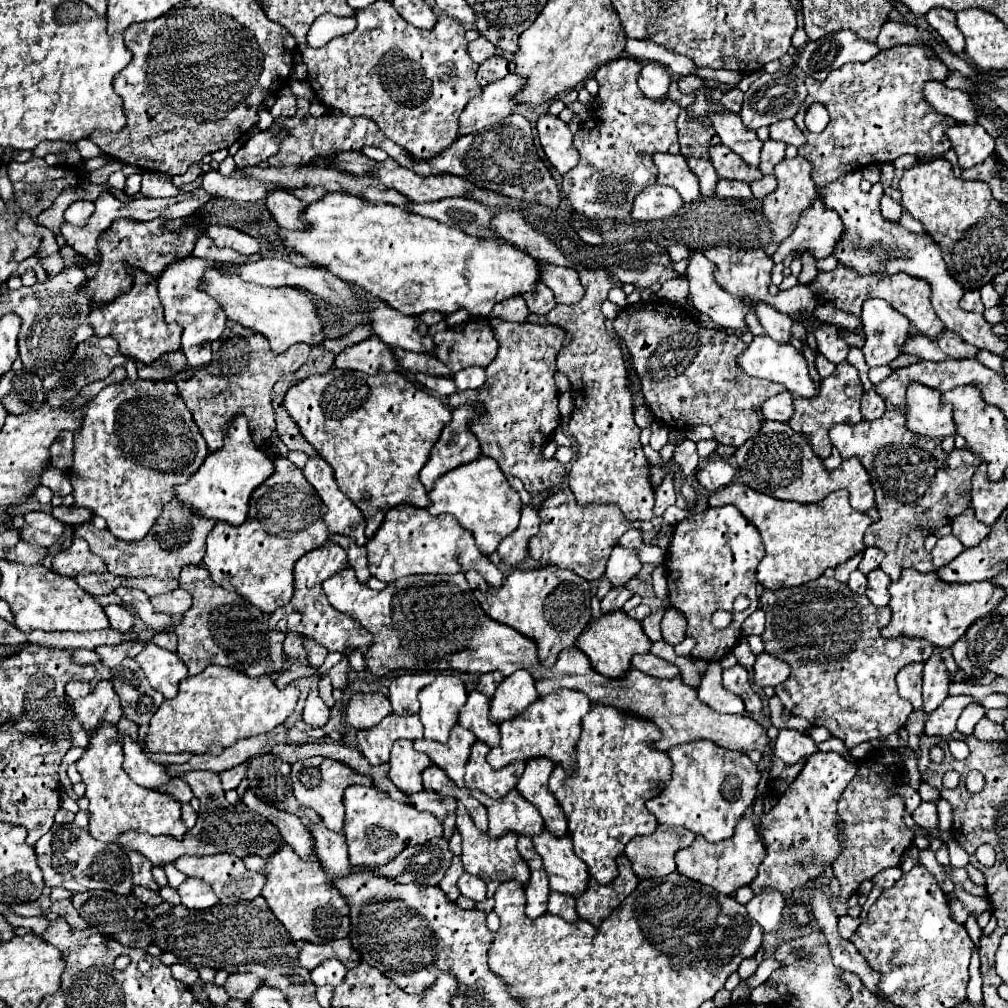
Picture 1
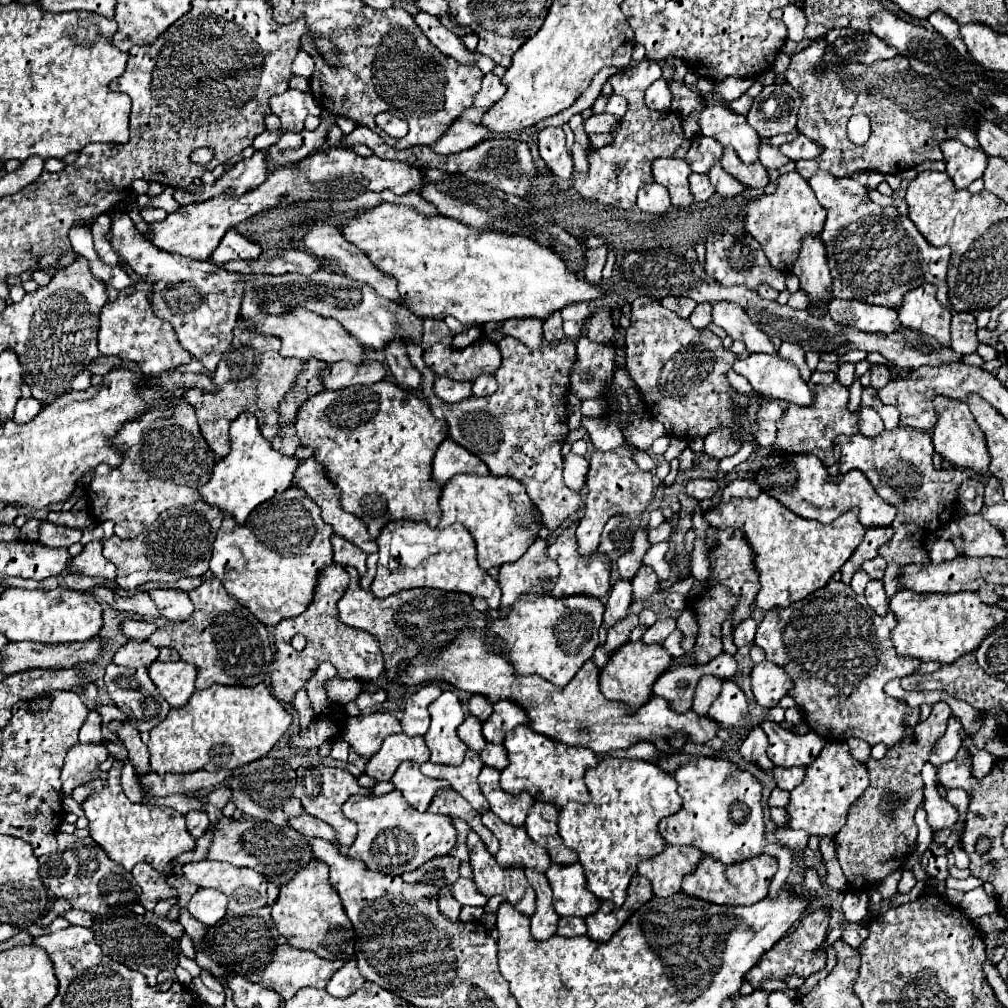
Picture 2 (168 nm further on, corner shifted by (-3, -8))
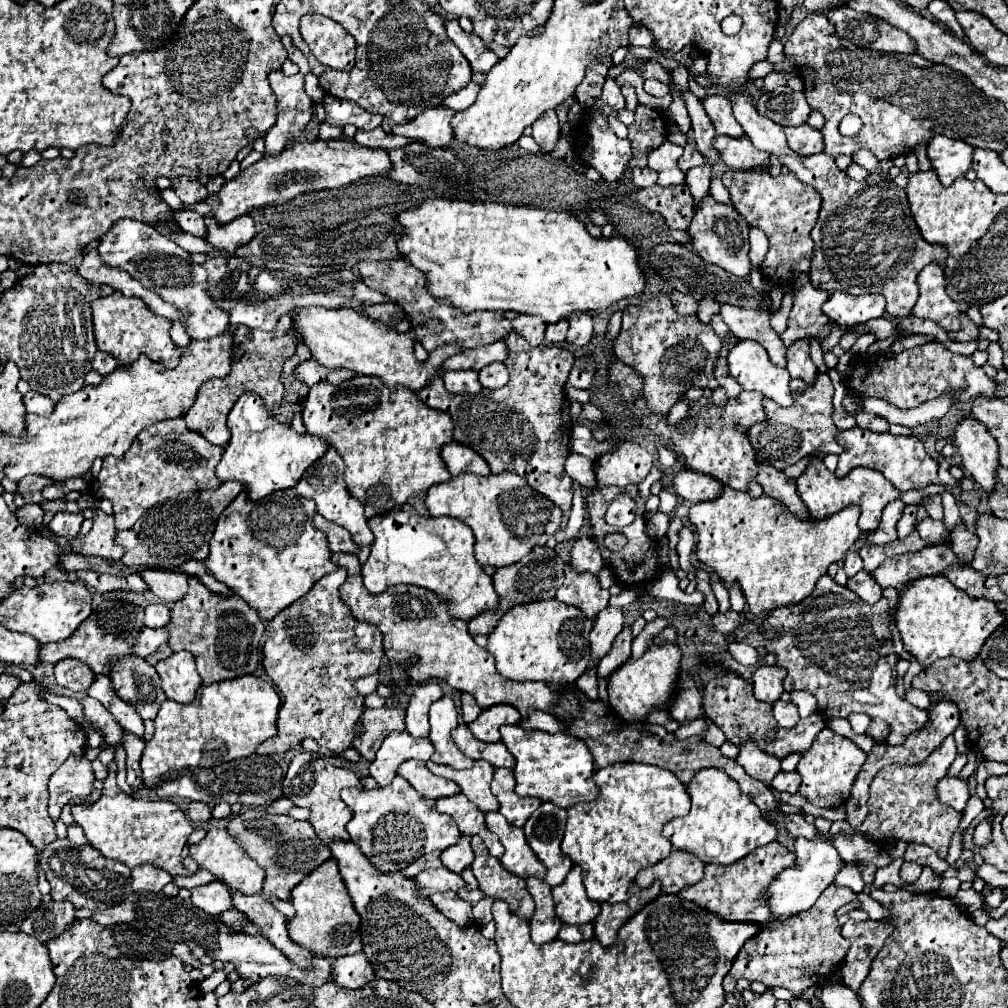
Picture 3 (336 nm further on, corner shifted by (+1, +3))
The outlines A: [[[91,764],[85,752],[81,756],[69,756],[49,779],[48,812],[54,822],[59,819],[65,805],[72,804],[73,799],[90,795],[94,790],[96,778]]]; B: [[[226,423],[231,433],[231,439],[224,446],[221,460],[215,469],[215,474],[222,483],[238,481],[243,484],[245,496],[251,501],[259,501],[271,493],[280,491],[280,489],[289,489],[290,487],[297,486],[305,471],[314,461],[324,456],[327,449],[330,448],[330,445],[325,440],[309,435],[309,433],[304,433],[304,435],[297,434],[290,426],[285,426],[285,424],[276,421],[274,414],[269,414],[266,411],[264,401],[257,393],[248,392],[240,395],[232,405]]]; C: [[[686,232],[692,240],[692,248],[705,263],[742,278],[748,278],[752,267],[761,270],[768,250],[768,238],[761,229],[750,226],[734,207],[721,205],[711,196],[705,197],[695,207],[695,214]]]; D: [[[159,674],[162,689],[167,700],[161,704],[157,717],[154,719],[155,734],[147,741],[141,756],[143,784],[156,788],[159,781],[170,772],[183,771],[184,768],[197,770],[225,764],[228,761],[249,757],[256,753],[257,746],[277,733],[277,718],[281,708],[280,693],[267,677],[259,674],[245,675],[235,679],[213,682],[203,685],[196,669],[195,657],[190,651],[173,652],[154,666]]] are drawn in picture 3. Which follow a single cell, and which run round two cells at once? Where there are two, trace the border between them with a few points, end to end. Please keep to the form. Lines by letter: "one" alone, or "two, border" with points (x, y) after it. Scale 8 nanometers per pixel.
A: one
B: one
C: two, border (750, 226), (747, 237), (749, 243), (747, 255), (752, 266)
D: two, border (201, 683), (195, 691), (194, 698), (189, 702), (167, 699)

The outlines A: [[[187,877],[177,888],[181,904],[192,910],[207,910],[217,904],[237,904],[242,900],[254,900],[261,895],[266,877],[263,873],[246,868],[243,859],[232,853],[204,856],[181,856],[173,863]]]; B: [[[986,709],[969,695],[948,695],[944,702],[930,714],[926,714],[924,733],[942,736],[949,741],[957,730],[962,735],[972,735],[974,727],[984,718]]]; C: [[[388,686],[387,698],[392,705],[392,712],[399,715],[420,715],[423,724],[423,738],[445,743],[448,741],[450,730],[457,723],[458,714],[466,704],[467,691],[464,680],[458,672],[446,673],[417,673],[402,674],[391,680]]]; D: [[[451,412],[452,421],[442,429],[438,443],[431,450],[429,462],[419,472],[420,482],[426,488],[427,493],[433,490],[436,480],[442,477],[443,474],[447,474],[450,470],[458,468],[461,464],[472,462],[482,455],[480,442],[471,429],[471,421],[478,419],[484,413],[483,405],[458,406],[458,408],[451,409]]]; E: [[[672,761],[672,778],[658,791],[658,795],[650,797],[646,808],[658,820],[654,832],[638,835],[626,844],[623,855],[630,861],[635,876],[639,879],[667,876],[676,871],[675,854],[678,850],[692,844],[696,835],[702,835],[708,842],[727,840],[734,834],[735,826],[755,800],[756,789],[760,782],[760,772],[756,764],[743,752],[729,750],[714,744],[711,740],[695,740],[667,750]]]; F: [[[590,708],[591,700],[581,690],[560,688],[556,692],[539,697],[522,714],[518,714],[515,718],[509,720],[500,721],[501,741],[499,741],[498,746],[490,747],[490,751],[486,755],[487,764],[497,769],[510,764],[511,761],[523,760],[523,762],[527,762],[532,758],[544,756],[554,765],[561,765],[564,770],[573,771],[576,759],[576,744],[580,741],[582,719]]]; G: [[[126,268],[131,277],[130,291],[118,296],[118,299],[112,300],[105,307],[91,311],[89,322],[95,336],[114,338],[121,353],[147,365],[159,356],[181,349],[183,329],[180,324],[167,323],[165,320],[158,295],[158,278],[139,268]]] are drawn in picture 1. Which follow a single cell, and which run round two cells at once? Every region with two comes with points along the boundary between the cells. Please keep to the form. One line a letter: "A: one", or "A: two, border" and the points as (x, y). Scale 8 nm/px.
A: two, border (187, 877), (196, 877), (203, 880), (219, 900)
B: two, border (973, 701), (957, 718), (957, 729)
C: two, border (436, 674), (434, 679), (416, 695), (419, 703), (418, 712)
D: one
E: two, border (659, 824), (681, 825), (687, 827), (695, 835)
F: one
G: one

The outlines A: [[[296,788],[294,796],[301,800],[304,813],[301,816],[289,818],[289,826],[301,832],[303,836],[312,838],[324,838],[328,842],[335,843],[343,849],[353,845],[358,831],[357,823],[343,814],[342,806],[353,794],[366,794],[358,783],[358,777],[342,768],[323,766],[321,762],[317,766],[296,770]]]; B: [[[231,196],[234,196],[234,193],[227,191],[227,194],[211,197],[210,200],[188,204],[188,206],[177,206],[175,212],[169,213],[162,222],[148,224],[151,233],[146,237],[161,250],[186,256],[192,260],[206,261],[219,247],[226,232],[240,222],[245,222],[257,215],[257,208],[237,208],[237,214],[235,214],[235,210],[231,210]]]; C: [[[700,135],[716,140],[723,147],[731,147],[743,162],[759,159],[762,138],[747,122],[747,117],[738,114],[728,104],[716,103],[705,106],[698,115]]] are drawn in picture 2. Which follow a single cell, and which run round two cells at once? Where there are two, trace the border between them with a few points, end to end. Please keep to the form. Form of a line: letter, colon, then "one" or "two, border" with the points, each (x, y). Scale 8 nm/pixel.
A: two, border (304, 813), (325, 821), (332, 828), (333, 838), (339, 846)
B: one
C: one

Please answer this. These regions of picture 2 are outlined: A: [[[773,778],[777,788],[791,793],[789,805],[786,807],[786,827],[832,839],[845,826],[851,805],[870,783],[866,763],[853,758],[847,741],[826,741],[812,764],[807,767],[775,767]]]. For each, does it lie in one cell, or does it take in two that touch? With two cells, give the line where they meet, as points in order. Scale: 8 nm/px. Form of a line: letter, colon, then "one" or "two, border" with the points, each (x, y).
A: two, border (805, 767), (800, 784), (791, 792)

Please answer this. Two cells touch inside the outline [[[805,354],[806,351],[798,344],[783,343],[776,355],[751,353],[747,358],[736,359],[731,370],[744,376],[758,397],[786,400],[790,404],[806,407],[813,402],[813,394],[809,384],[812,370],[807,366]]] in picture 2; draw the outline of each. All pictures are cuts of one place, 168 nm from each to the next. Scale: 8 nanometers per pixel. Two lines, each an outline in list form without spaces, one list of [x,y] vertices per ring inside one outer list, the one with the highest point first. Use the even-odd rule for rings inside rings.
[[[783,343],[778,349],[776,355],[778,355],[783,360],[787,360],[788,363],[797,367],[797,370],[801,376],[801,379],[805,383],[810,383],[809,379],[811,378],[812,370],[807,366],[805,359],[806,351],[803,351],[803,348],[798,347],[798,344],[793,343]]]
[[[751,353],[747,358],[736,359],[731,370],[744,376],[749,381],[749,384],[753,386],[752,388],[758,397],[786,400],[790,404],[801,407],[809,406],[813,402],[811,385],[801,379],[797,367],[794,367],[794,365],[788,363],[787,360],[783,360],[778,355]]]

